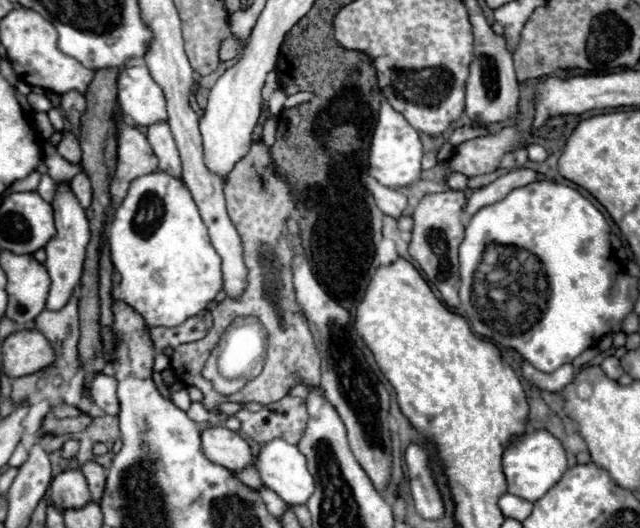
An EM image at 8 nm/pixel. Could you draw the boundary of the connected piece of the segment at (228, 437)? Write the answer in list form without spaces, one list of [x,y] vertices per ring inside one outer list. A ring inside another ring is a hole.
[[[225,426],[203,430],[201,440],[205,456],[211,462],[229,468],[231,472],[241,472],[253,464],[255,454],[251,446],[237,432],[231,432]]]

